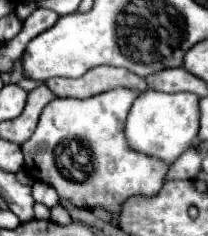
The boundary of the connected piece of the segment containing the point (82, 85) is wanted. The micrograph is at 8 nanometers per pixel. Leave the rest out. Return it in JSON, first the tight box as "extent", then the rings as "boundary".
{"extent":[46,66,148,98],"boundary":[[[98,66],[88,70],[84,76],[66,80],[66,78],[50,78],[46,80],[46,86],[58,96],[58,98],[90,98],[102,92],[108,92],[112,88],[124,86],[134,88],[138,92],[148,90],[146,82],[138,78],[136,74],[130,74],[130,70],[112,68],[112,66]]]}

